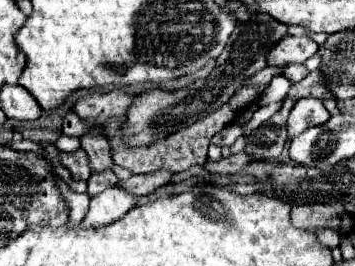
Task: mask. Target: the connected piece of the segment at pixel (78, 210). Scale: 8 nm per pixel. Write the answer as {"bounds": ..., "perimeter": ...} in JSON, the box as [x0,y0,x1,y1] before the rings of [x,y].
{"bounds":[57,179,89,223],"perimeter":[[[57,179],[61,183],[61,193],[65,193],[65,199],[69,201],[69,209],[71,209],[71,217],[69,217],[69,223],[79,223],[85,215],[87,215],[87,209],[89,209],[89,195],[79,195],[79,193],[73,193],[61,179]]]}

